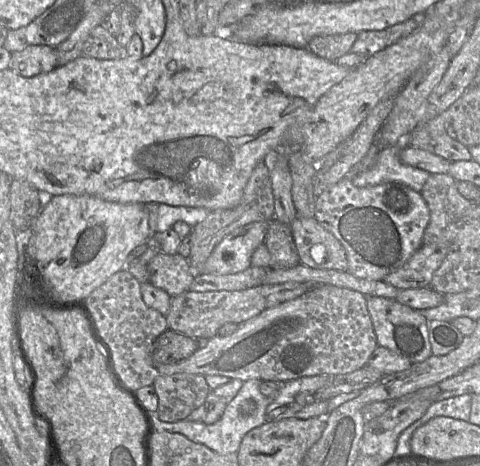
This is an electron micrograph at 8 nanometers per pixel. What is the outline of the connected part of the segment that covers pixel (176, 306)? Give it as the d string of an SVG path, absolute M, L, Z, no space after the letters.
M285 282L281 284L259 284L257 286L236 291L185 291L171 297L170 309L165 315L168 329L199 342L215 336L219 328L226 323L240 324L263 310L295 299L314 286L302 282Z

